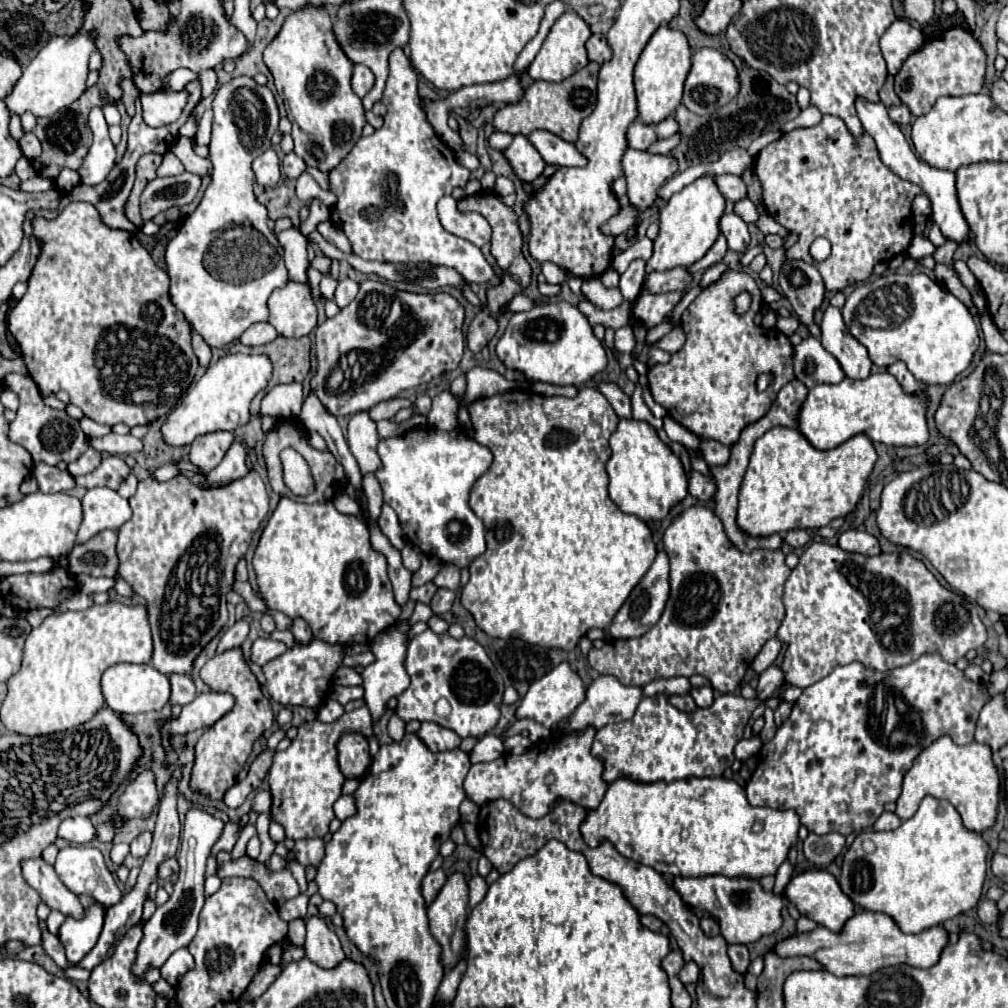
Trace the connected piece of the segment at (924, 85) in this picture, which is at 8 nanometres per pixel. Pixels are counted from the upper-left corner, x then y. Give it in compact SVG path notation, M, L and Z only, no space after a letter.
M949 28L941 36L925 42L925 46L909 54L901 70L895 74L895 94L913 116L923 116L941 96L979 94L985 82L985 70L987 54L973 40L971 32L963 28Z

